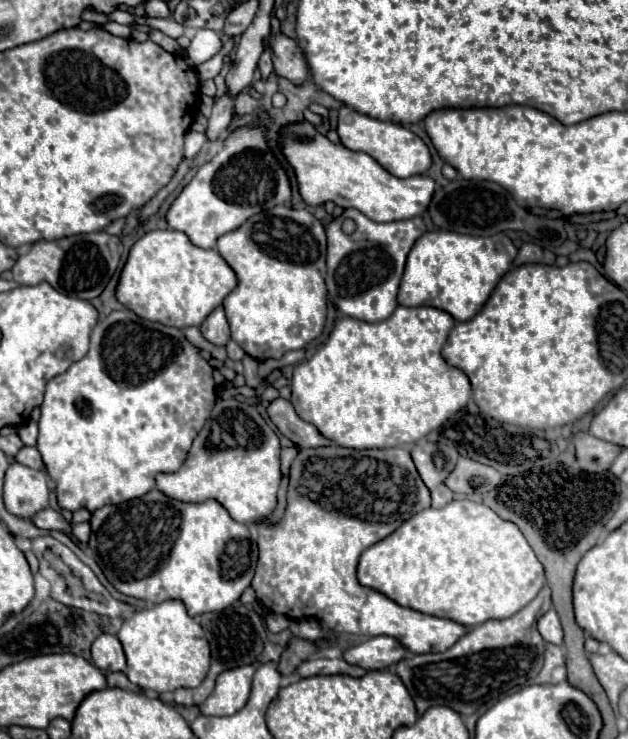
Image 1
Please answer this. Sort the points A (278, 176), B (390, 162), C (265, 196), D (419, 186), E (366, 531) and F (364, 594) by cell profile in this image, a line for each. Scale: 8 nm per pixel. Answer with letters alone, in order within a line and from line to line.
A C
B
D
E F

